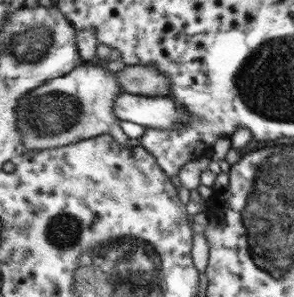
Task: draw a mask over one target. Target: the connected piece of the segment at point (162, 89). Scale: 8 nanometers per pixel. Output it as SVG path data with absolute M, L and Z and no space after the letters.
M125 65L114 73L125 93L139 96L168 96L170 80L152 66Z

